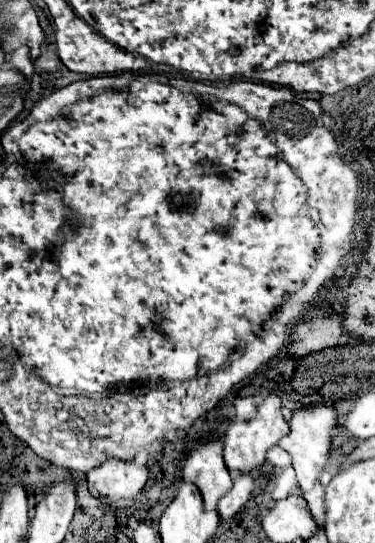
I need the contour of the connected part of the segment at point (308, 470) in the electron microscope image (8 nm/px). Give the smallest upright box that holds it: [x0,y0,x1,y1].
[279,405,337,491]

